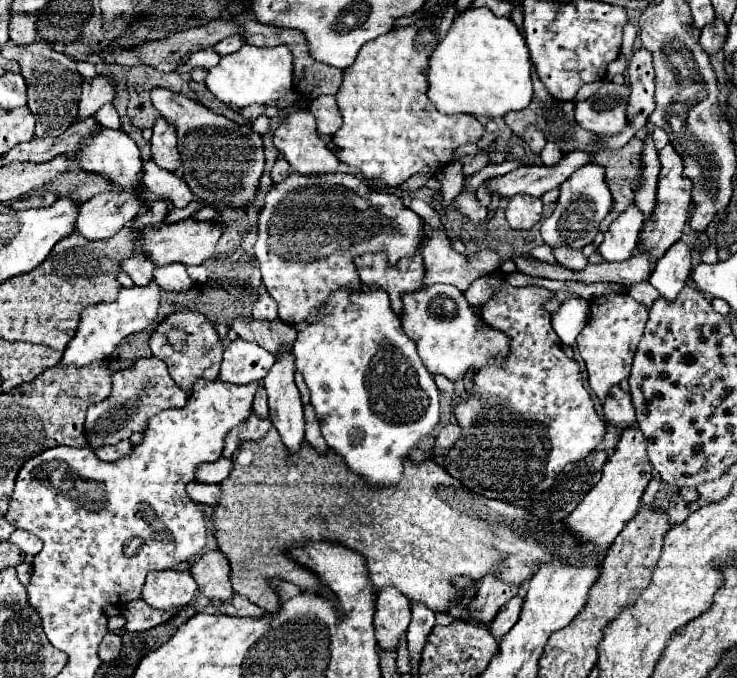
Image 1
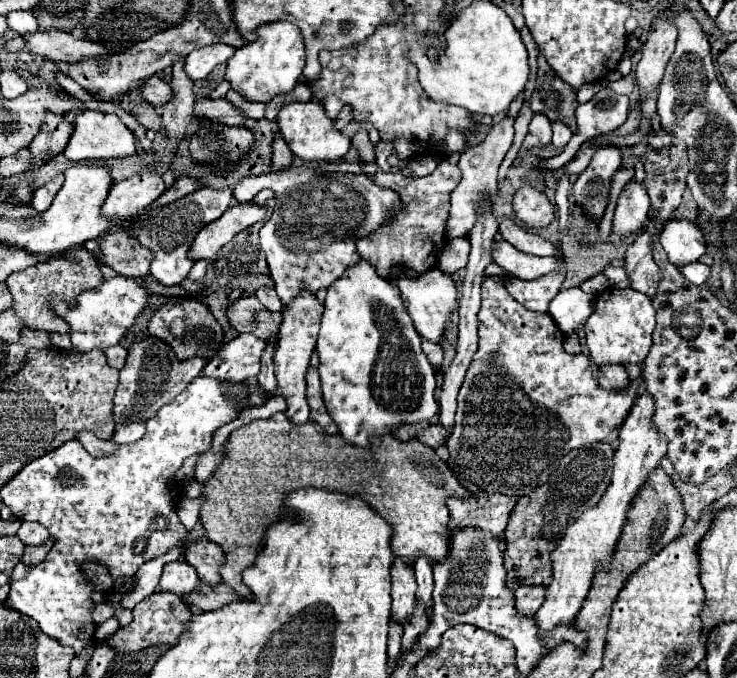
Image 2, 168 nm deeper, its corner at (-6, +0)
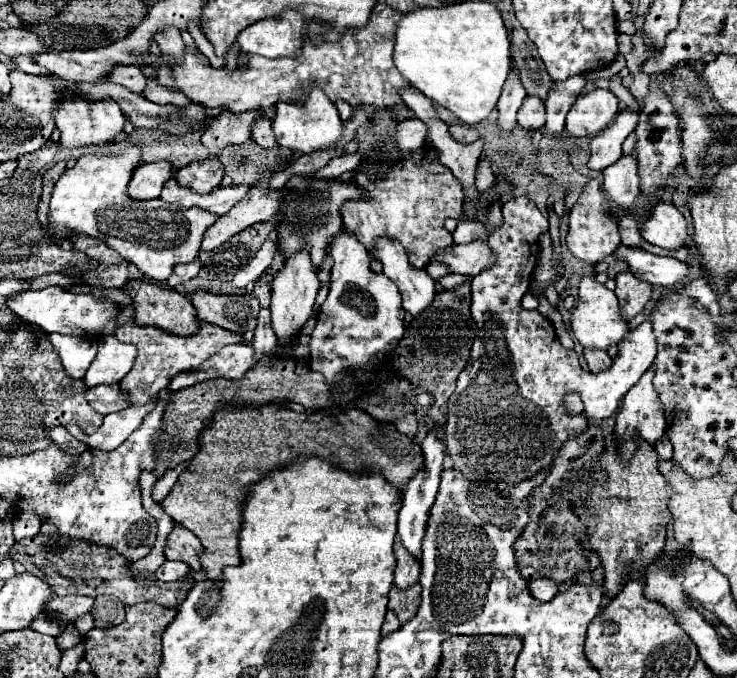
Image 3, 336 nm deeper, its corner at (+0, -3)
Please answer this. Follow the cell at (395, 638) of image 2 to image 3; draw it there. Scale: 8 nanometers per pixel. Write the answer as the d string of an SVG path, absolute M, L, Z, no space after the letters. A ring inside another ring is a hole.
M386 612L386 620L384 620L384 624L382 624L382 638L386 638L388 634L392 634L394 630L398 630L400 628L400 622L398 622L398 618L396 618L396 614L394 612Z

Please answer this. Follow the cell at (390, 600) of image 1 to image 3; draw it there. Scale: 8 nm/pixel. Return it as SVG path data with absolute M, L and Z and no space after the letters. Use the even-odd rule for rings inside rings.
M394 542L394 556L396 556L396 570L394 570L394 586L400 590L406 590L408 586L418 582L420 576L420 564L412 562L412 556L404 550L402 542Z

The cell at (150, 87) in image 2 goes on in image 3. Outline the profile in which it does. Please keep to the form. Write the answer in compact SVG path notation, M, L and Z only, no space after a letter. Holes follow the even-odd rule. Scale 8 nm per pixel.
M118 66L116 70L112 70L108 80L122 84L130 92L136 92L136 94L142 94L144 88L146 88L146 78L140 72L140 68L136 68L136 66Z

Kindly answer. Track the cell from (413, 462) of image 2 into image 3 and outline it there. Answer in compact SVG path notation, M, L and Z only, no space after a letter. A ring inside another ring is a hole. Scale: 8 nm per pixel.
M276 404L216 412L212 426L200 438L200 450L190 460L188 472L180 476L174 492L162 502L178 524L200 538L204 546L202 568L210 580L218 580L226 566L240 564L238 534L248 488L264 480L268 472L282 470L304 456L324 458L352 474L382 474L400 492L424 468L424 452L418 442L400 434L394 424L378 422L360 408L340 410L334 418L318 412L282 410Z

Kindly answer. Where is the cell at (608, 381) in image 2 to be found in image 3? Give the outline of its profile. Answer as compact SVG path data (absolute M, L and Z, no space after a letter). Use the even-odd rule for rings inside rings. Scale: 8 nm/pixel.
M584 350L584 358L586 358L586 364L590 368L590 372L598 374L598 372L604 372L612 366L612 358L608 356L608 352L600 352L600 350Z

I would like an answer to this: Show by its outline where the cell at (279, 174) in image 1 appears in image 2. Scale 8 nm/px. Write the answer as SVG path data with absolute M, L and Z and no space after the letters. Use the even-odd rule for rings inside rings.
M276 133L274 141L272 141L272 165L276 169L286 169L292 165L292 151L286 147L286 141L282 139L280 133Z

